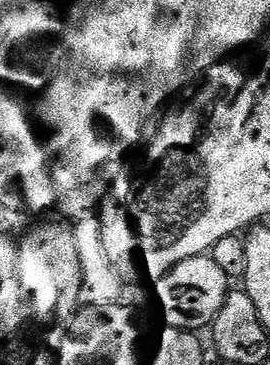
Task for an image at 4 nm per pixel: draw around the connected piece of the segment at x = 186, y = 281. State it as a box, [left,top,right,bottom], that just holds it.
[153,254,229,332]

